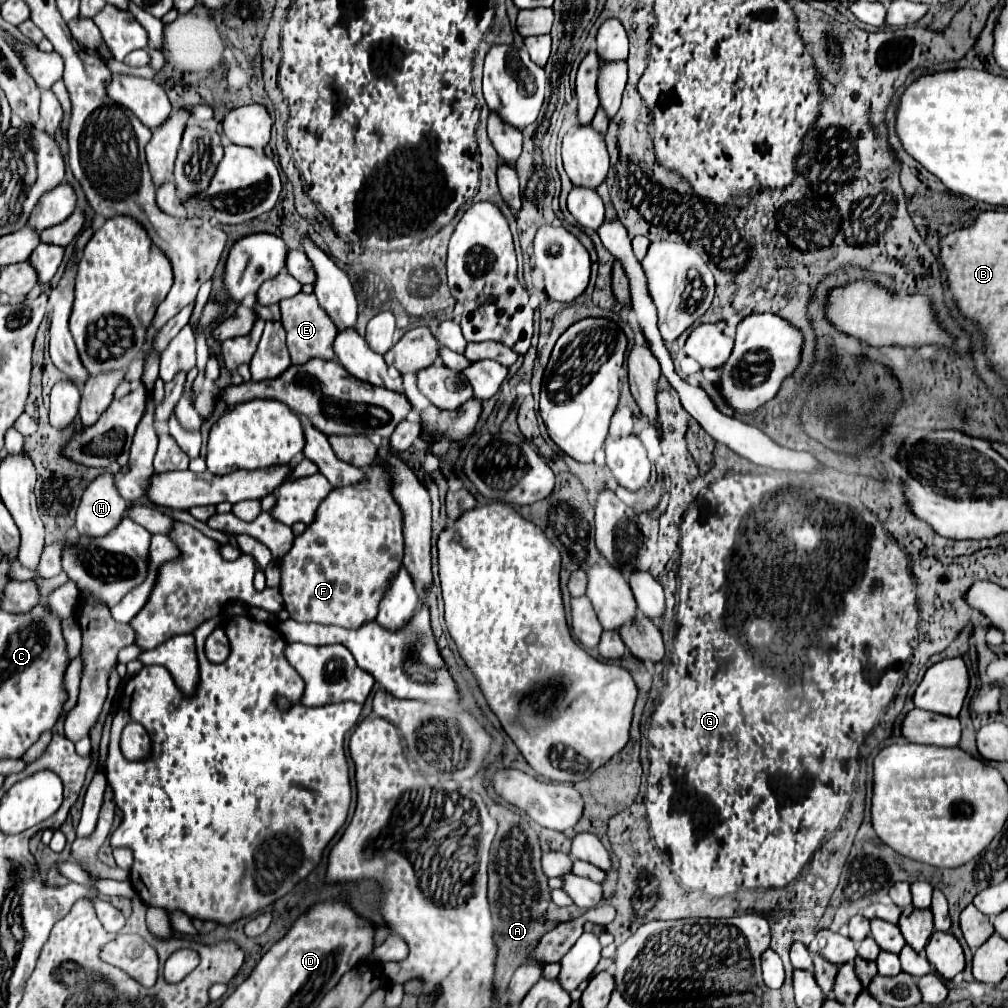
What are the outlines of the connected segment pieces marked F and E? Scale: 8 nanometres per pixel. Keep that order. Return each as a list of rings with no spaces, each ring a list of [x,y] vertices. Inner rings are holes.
[[[371,465],[367,481],[349,487],[337,487],[319,505],[315,521],[303,535],[295,537],[291,551],[281,559],[281,595],[291,619],[301,623],[321,623],[357,629],[375,619],[379,601],[389,579],[403,561],[403,515],[389,493],[389,481],[381,467]]]
[[[299,293],[291,299],[281,301],[281,317],[286,331],[286,345],[293,365],[303,365],[305,361],[319,357],[319,359],[335,359],[333,357],[333,337],[337,335],[337,327],[333,325],[331,317],[319,307],[317,297]]]

